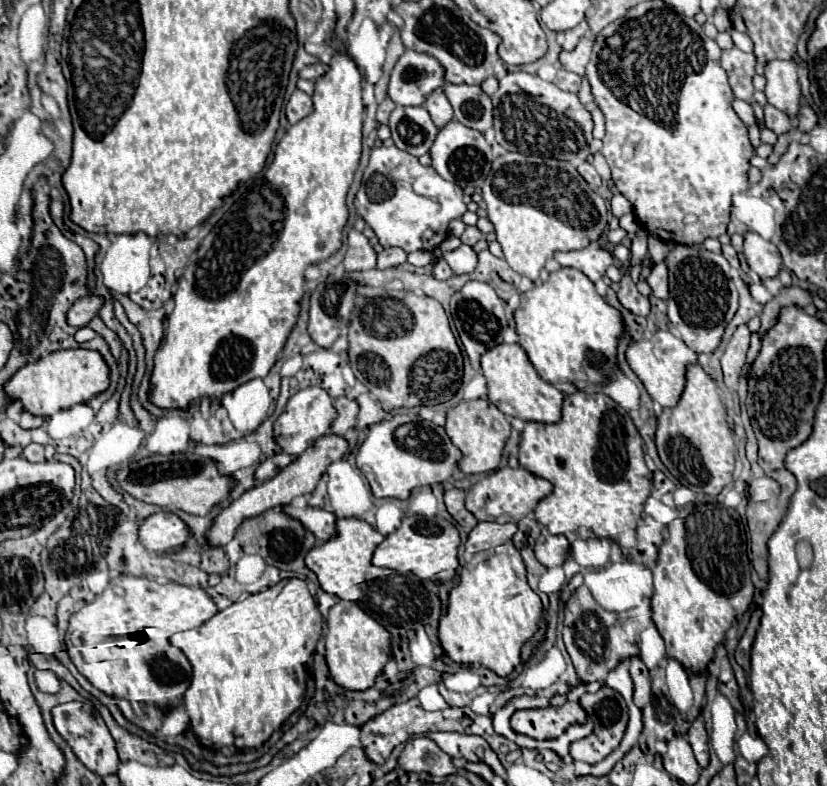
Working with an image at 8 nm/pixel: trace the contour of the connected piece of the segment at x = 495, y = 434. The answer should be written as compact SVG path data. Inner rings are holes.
M464 400L456 404L446 414L446 434L450 436L452 444L462 452L462 458L458 460L458 468L464 474L478 474L478 472L492 472L500 464L500 454L504 450L504 444L510 436L510 422L506 416L488 400Z

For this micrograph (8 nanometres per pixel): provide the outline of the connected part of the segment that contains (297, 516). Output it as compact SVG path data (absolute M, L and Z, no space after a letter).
M292 504L284 506L282 512L288 518L294 518L298 522L302 522L302 526L306 530L310 530L318 540L328 540L334 532L336 532L336 516L332 512L320 510L320 508L312 508L312 506L304 506L304 508L296 508Z

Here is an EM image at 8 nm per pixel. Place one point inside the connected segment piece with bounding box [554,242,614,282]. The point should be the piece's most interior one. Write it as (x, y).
(593, 260)

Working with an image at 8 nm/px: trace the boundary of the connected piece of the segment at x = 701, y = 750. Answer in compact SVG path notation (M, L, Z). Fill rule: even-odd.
M698 718L692 722L688 730L688 742L694 750L694 756L702 768L708 766L708 732L704 728L704 722Z

